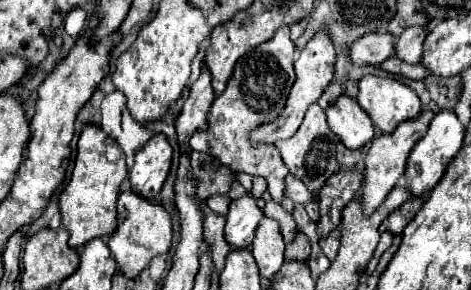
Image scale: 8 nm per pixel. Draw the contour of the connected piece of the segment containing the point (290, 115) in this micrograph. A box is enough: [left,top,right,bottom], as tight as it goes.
[250,29,336,143]

